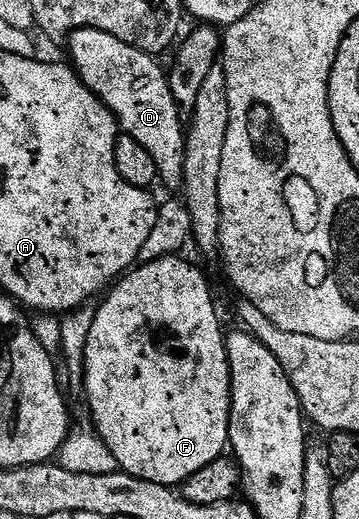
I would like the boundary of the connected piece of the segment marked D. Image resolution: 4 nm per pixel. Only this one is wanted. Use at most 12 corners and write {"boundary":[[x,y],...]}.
{"boundary":[[103,30],[69,60],[118,129],[184,186],[186,131],[166,69]]}

